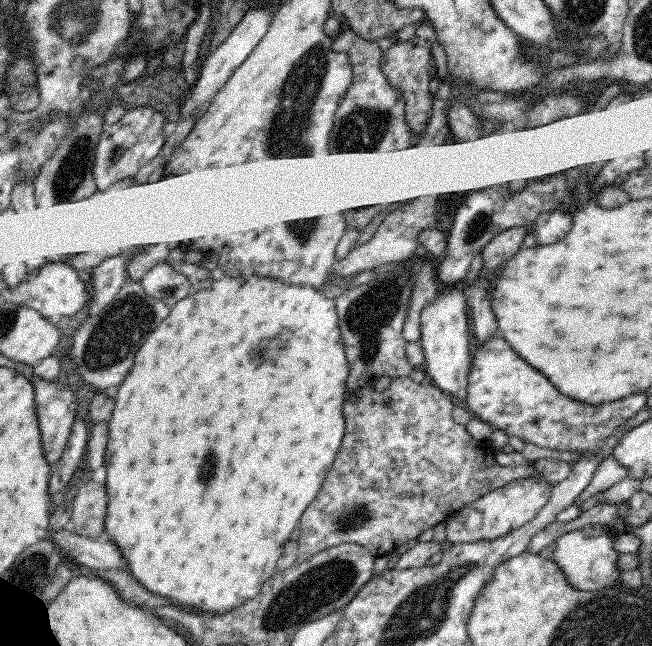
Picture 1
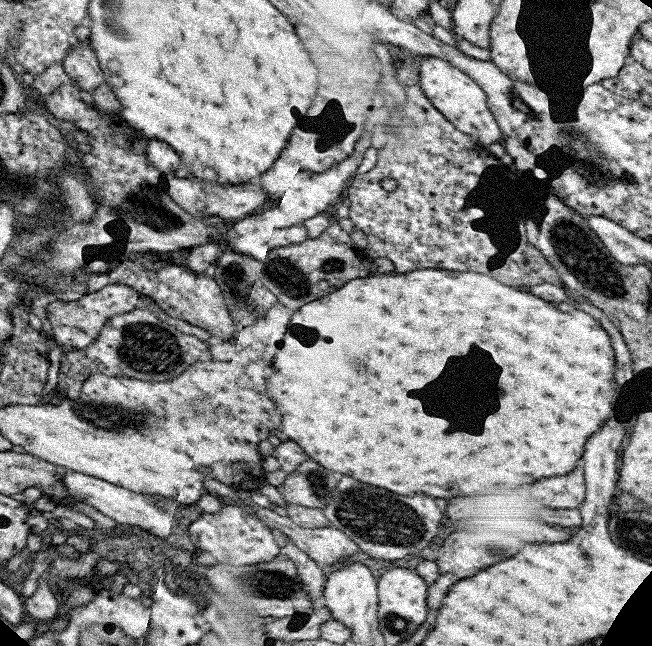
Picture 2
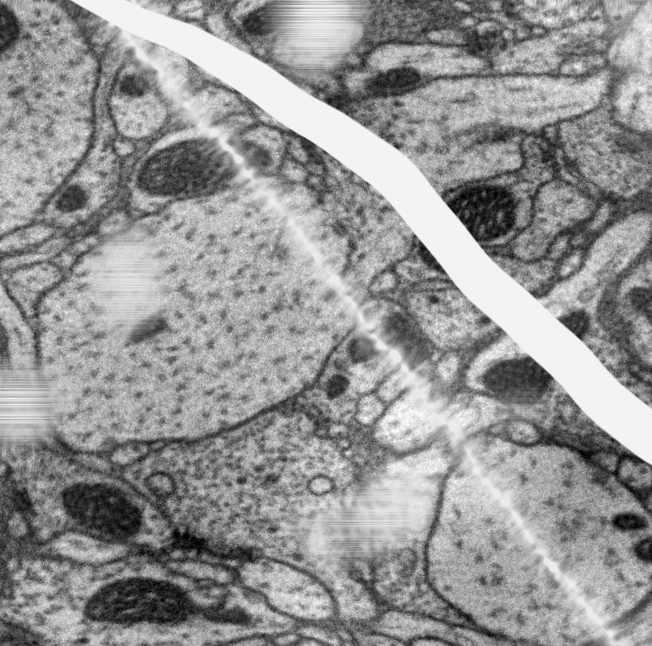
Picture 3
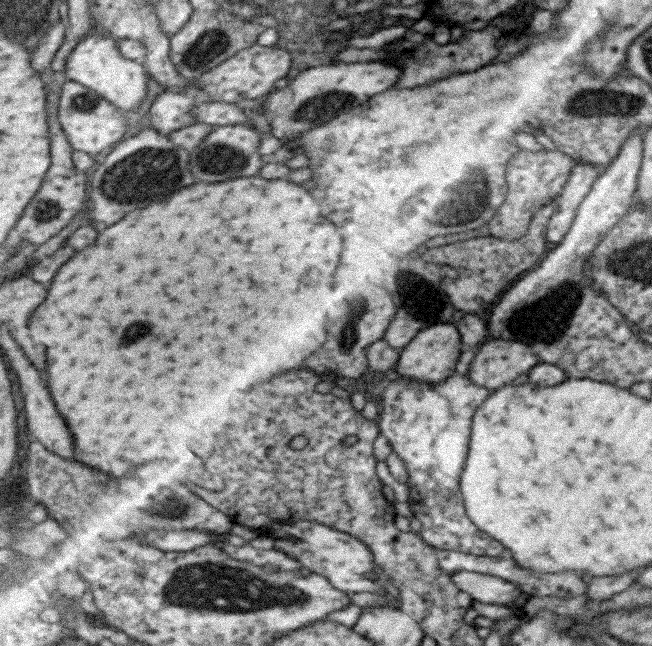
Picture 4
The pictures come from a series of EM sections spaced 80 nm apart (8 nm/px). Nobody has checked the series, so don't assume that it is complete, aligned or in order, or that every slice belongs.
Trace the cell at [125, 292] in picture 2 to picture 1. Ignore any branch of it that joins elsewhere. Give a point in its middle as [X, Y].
[405, 66]

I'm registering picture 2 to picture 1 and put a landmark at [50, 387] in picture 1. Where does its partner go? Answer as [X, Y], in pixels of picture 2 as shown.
[448, 565]

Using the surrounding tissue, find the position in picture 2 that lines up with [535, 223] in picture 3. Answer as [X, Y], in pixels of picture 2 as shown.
[105, 320]

